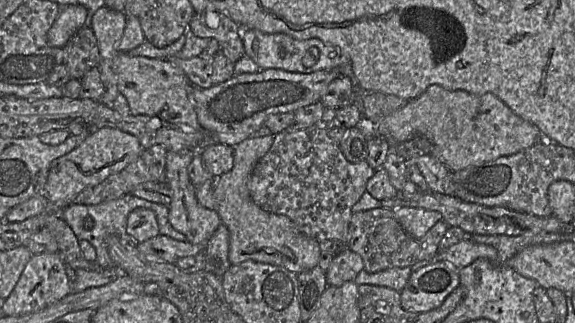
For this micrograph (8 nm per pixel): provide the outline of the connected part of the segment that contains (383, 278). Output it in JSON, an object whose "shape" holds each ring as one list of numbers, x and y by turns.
{"shape":[[419,260,410,267,390,268,376,273,368,273,362,270,355,278,359,285,384,286,401,292,408,282,411,274,435,261]]}

